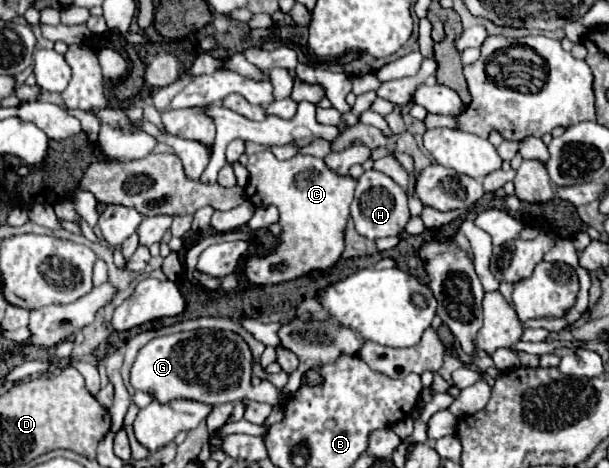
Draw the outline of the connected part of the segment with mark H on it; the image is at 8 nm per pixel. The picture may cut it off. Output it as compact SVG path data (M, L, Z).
M367 170L357 180L355 200L351 204L351 218L355 224L355 230L371 240L383 238L383 236L399 236L409 220L409 208L407 208L407 192L395 184L389 176L377 170Z

